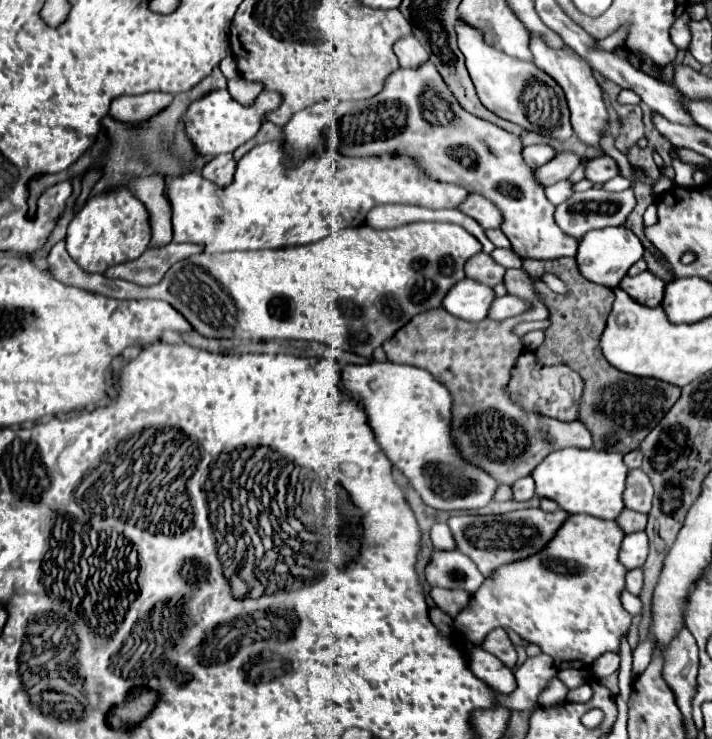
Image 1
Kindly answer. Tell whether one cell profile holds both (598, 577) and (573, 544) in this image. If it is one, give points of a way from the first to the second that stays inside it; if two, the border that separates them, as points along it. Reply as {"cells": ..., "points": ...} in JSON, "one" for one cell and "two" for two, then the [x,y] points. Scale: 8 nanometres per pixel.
{"cells":"one","points":[[600,566],[591,562]]}

